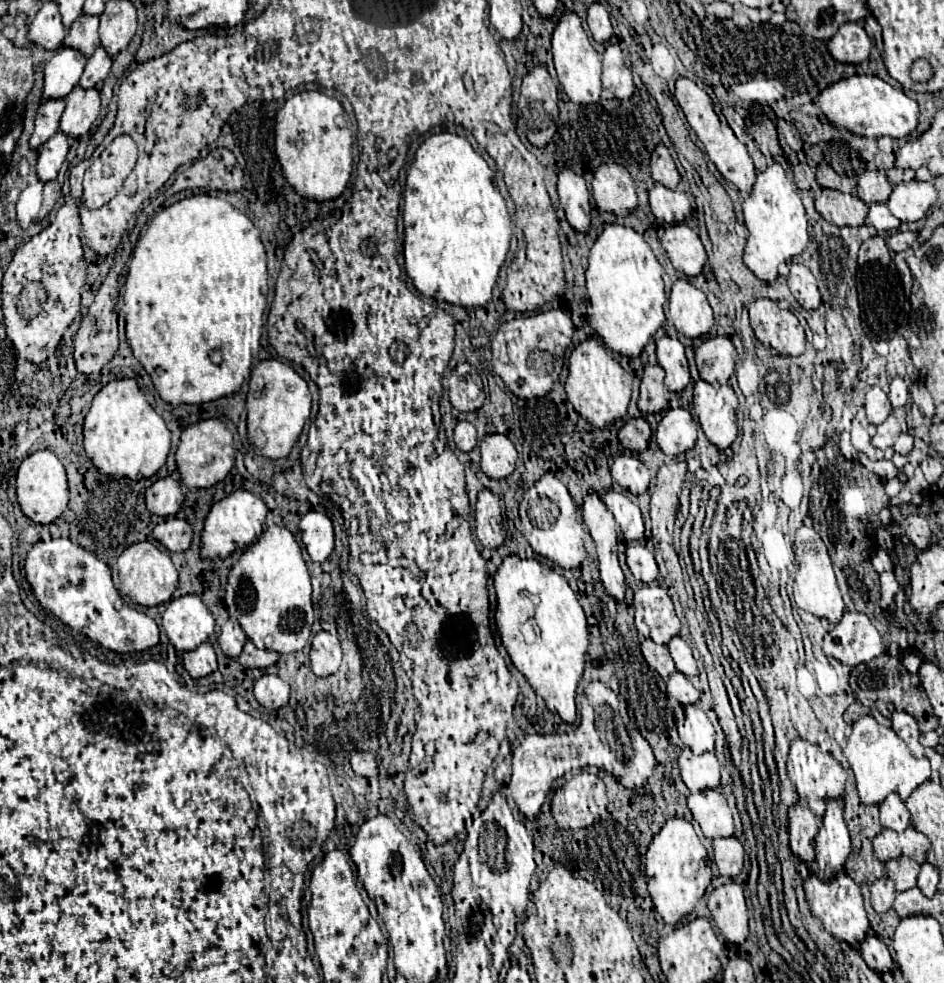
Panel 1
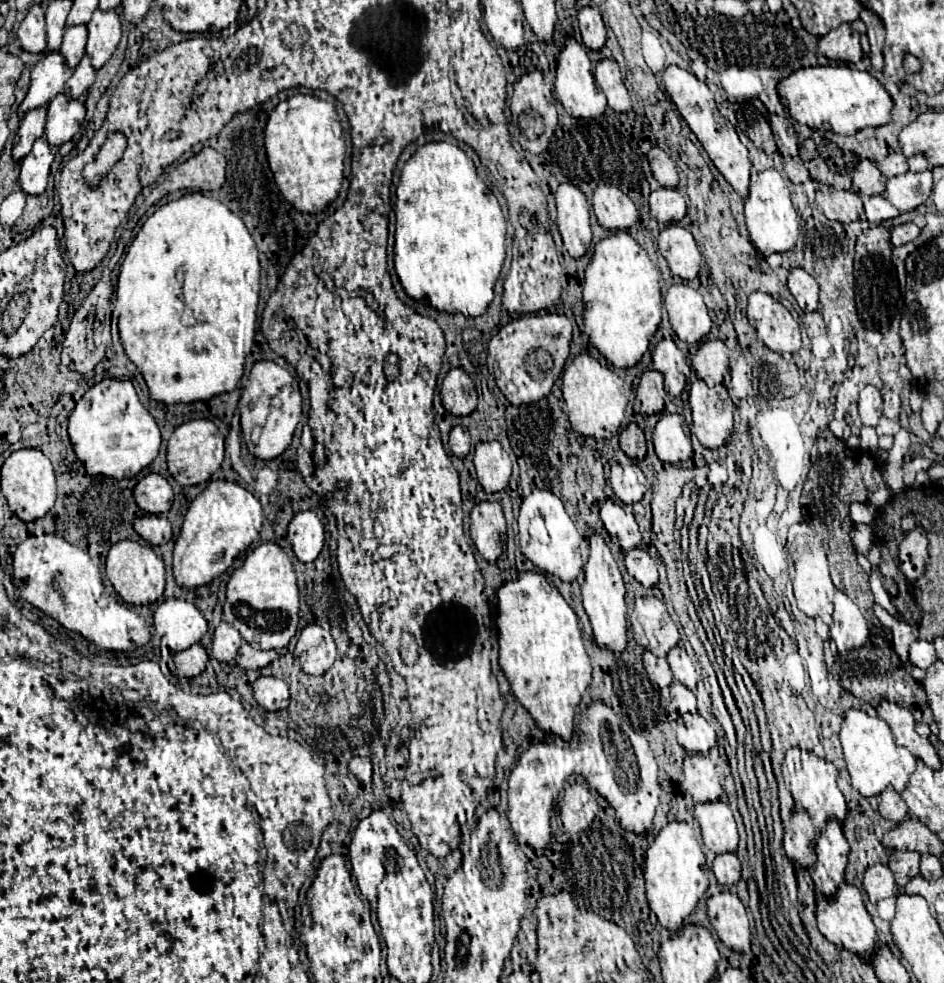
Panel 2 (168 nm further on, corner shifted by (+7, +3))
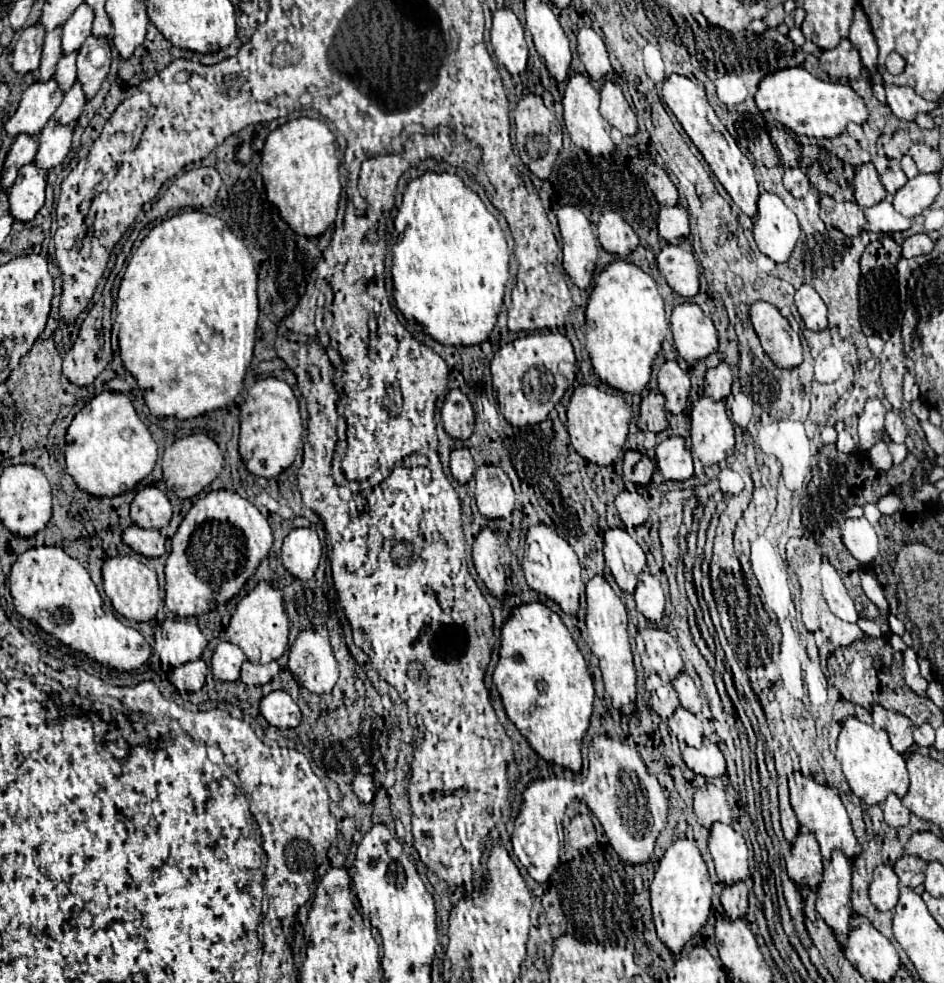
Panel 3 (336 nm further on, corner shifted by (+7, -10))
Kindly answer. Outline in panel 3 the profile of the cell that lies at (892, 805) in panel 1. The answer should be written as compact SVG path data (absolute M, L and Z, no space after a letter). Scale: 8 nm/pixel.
M889 795L883 803L883 813L885 813L885 823L889 827L903 827L909 823L909 809L903 807L901 799L897 795Z

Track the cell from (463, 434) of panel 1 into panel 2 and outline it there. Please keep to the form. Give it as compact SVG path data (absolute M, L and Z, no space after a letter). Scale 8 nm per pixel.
M455 426L451 430L451 438L449 438L449 448L453 452L455 458L465 458L471 450L471 442L469 442L469 430L463 426Z

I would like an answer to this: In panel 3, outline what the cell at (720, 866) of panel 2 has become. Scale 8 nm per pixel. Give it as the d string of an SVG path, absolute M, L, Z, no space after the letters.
M735 881L735 885L725 885L721 891L721 905L729 919L745 917L747 913L747 887L743 881Z

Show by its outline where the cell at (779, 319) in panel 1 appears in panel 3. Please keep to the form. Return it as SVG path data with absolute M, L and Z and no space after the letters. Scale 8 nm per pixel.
M757 301L749 309L753 329L761 339L763 351L781 369L793 369L803 361L803 347L799 335L791 329L789 321L767 301Z

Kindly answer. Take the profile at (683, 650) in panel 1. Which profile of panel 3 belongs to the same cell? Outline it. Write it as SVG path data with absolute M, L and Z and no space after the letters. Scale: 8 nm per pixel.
M679 673L679 677L675 677L673 681L673 687L679 695L679 701L681 705L691 711L691 713L699 713L701 711L701 697L699 697L699 691L693 683L693 679L687 675L687 673Z

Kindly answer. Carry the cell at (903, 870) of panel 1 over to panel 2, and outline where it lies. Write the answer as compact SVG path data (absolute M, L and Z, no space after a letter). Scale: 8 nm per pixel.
M893 850L889 858L889 868L895 874L895 882L903 888L913 876L919 874L919 852L909 850Z

